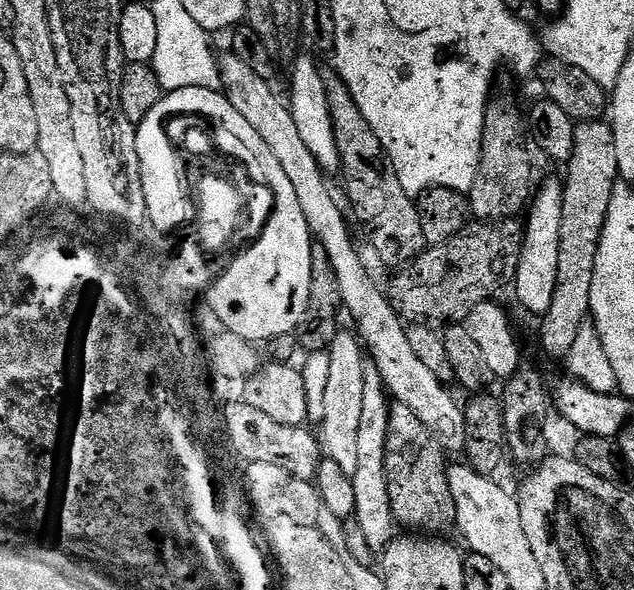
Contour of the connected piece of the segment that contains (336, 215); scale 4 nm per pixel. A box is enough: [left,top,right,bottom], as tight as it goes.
[221,54,465,453]

